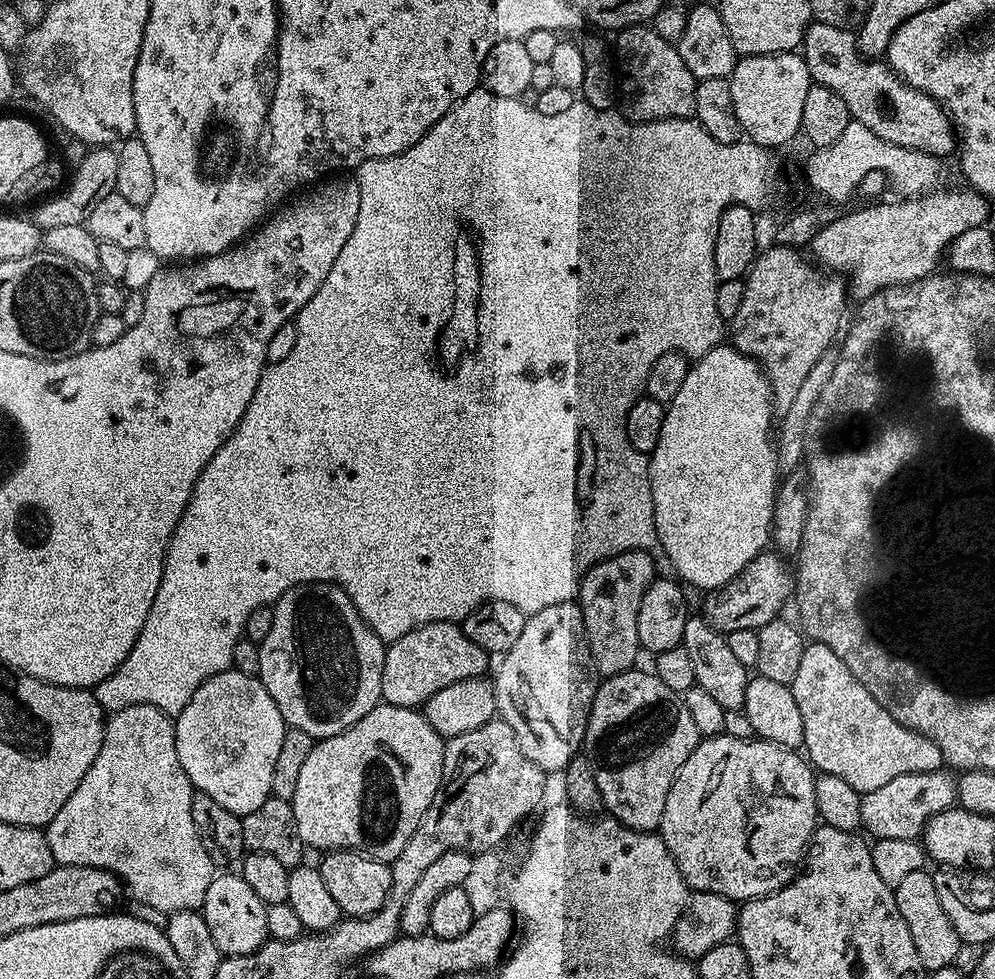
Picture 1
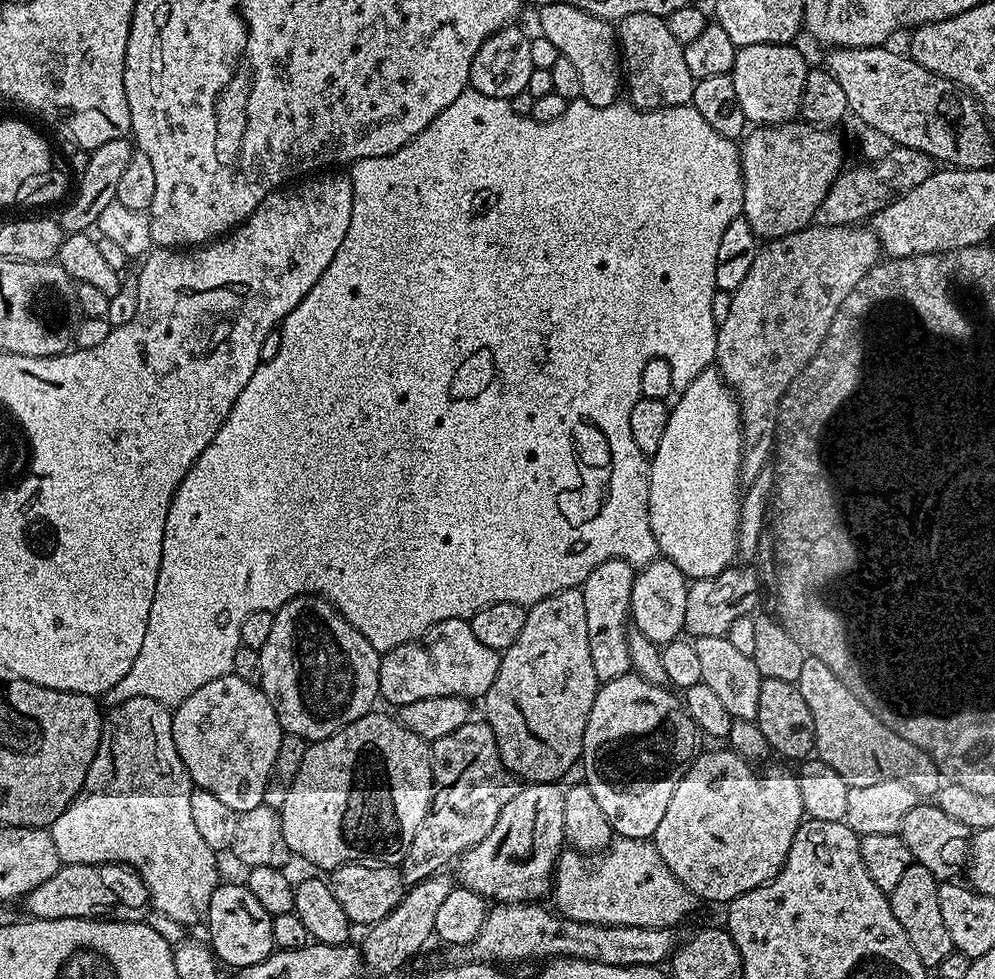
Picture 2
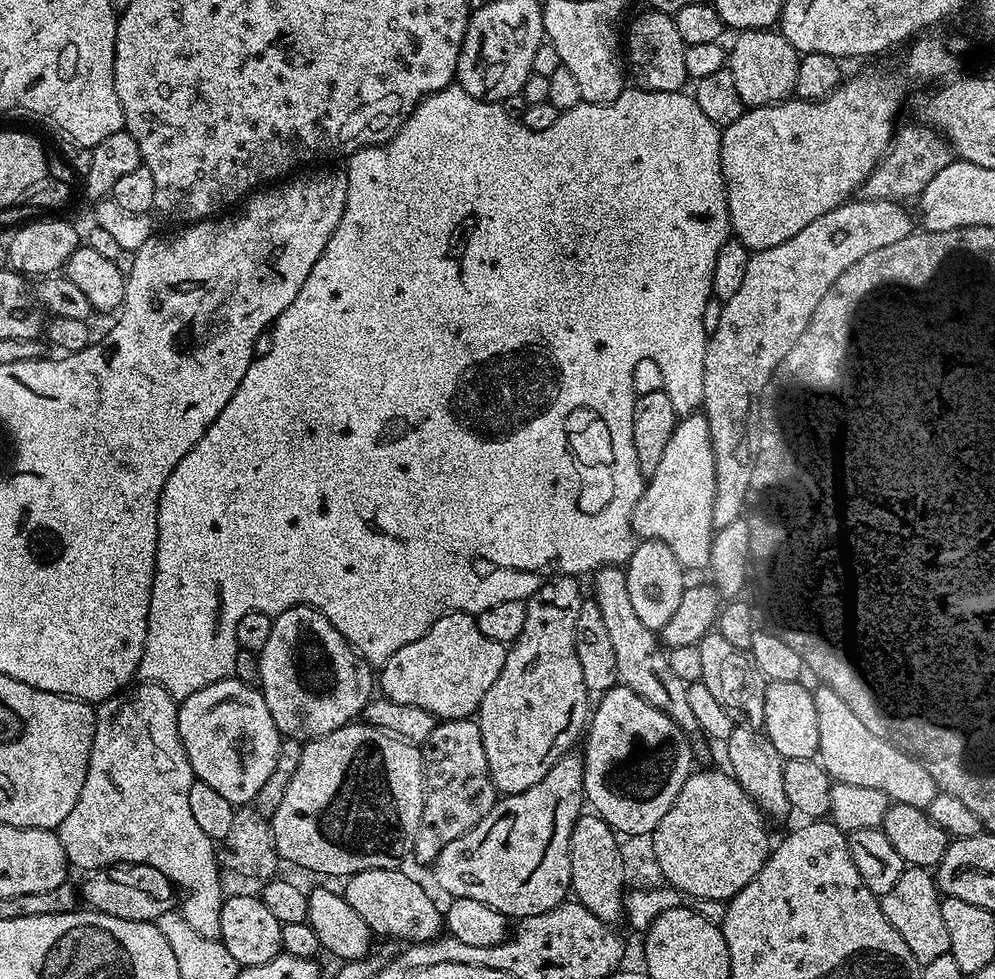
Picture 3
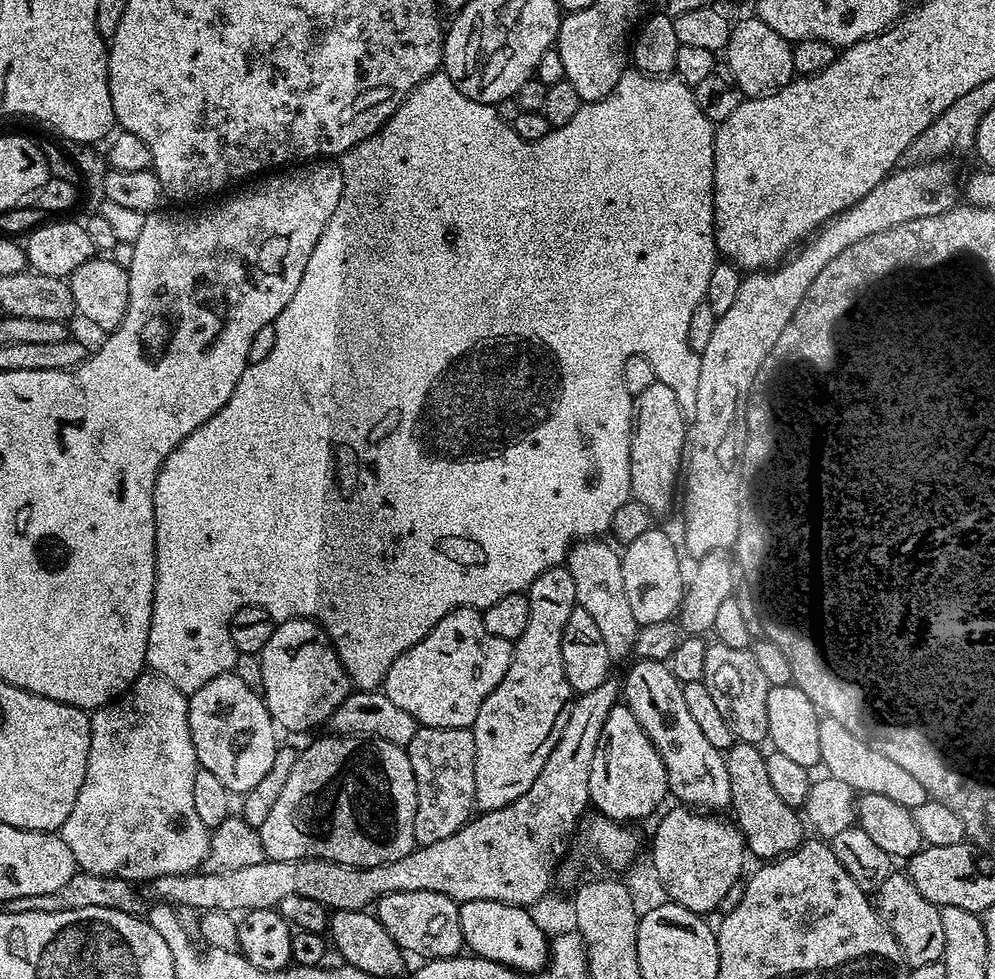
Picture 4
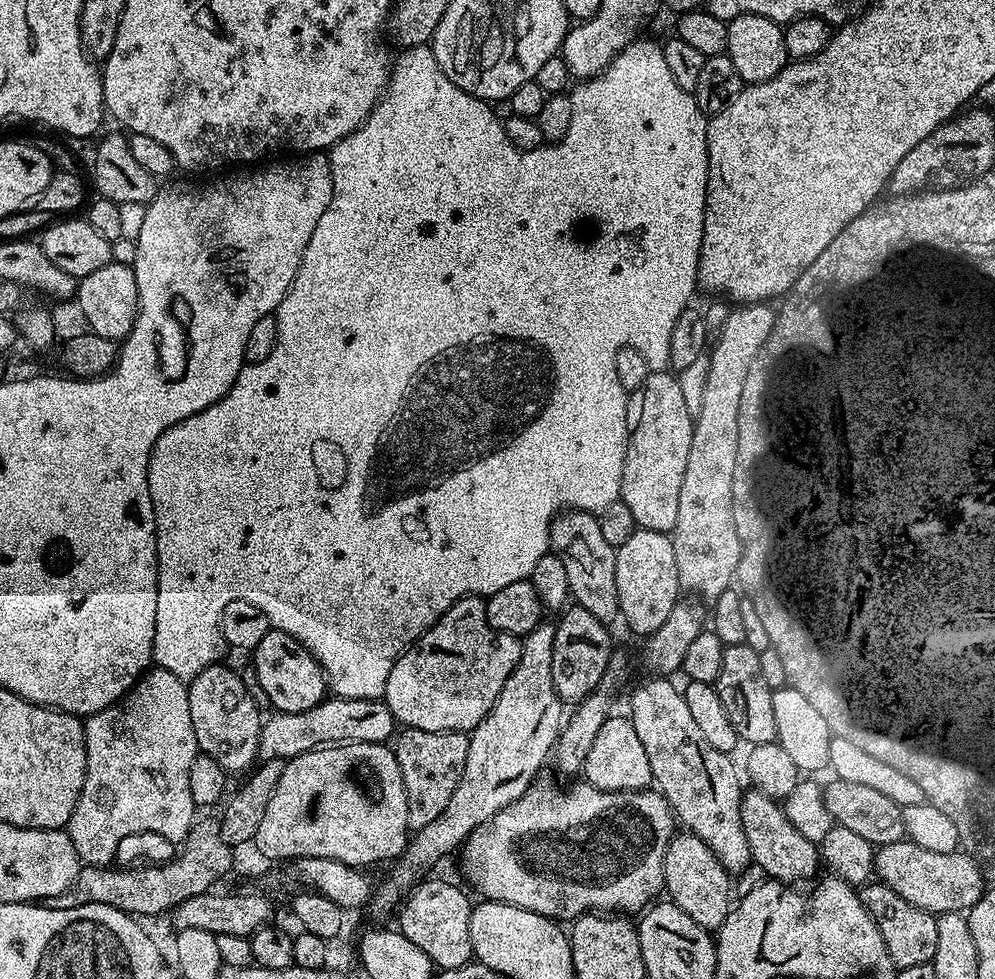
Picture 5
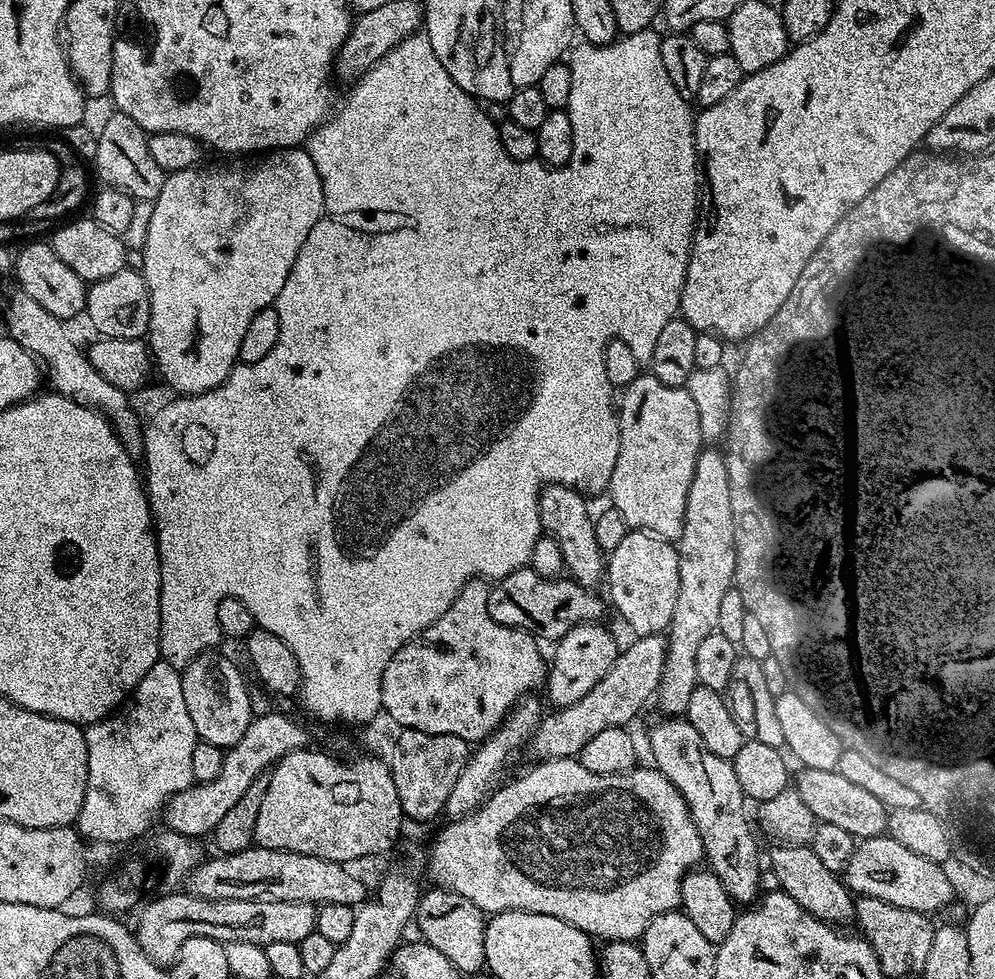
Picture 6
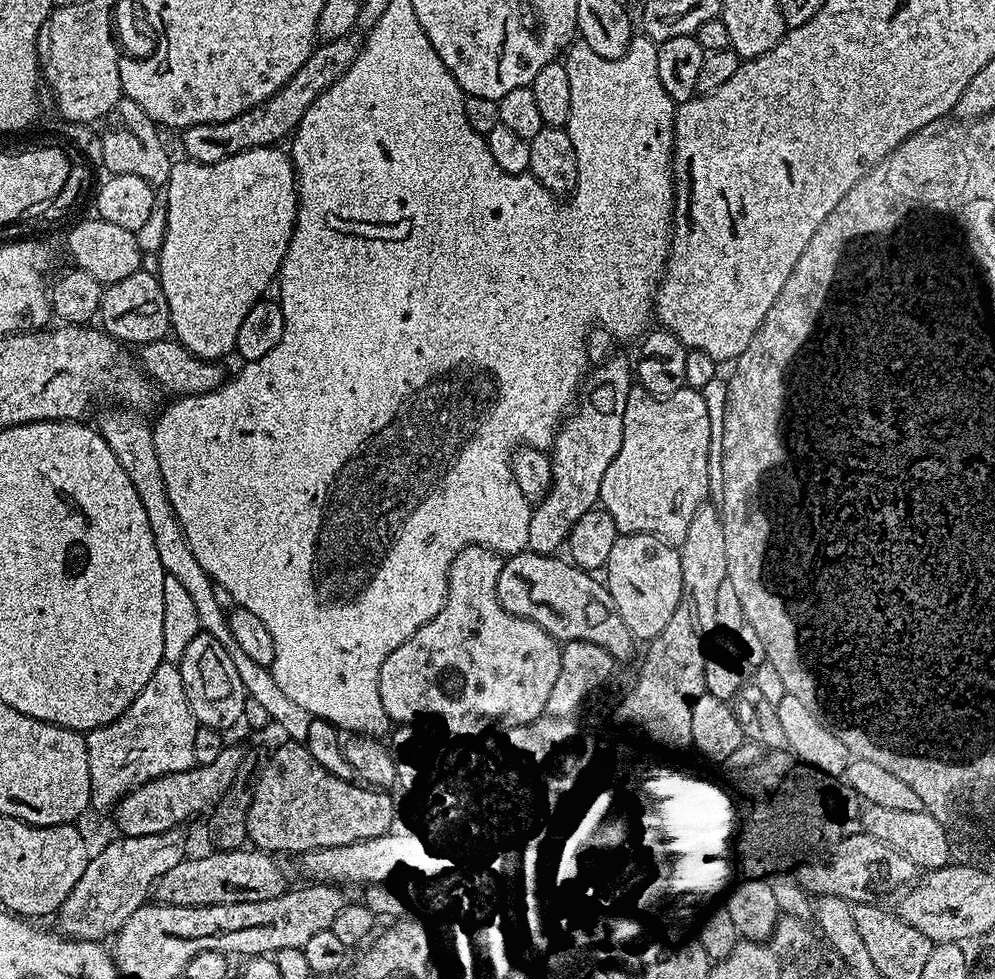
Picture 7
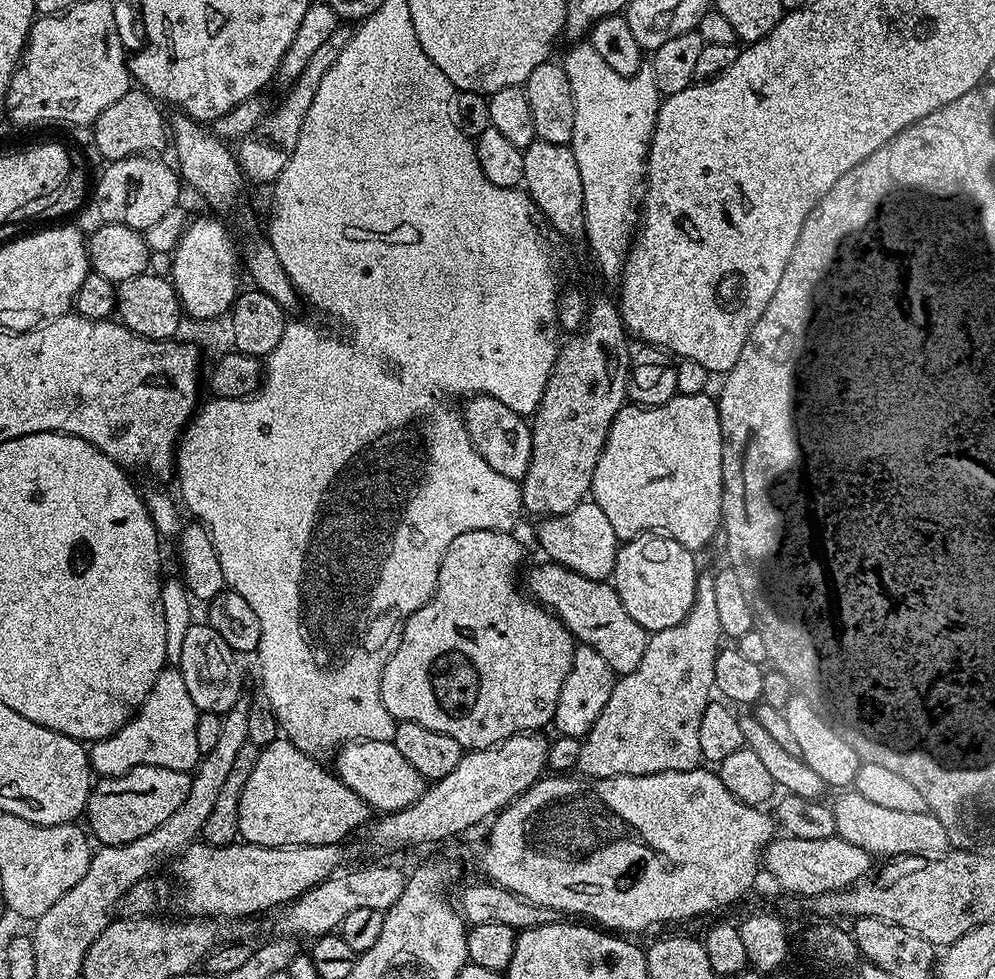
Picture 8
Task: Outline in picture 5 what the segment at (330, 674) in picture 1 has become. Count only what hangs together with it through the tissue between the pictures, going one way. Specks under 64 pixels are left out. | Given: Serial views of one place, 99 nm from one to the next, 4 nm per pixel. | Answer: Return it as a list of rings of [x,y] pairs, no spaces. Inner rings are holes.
[[[271,631],[258,642],[258,646],[250,654],[250,667],[258,674],[258,682],[262,682],[262,690],[266,690],[266,698],[270,698],[272,708],[276,712],[289,712],[298,714],[310,710],[316,704],[329,695],[328,679],[324,677],[324,671],[319,662],[310,654],[310,650],[302,642],[295,640],[290,634],[285,632]]]

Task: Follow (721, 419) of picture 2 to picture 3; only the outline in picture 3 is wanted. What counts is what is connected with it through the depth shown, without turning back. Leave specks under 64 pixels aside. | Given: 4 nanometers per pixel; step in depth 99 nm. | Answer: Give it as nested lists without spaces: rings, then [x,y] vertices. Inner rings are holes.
[[[702,414],[688,416],[685,420],[683,417],[670,434],[670,442],[666,442],[666,450],[670,454],[670,464],[672,460],[672,472],[664,472],[665,470],[660,470],[647,477],[642,498],[638,498],[638,506],[634,506],[632,529],[634,529],[640,540],[657,540],[658,542],[666,542],[666,546],[670,546],[674,550],[674,558],[678,558],[678,562],[686,570],[700,568],[703,564],[705,567],[710,561],[710,552],[712,550],[712,538],[714,535],[714,525],[712,522],[712,519],[714,518],[714,486],[716,485],[716,455],[712,449],[712,439],[710,438],[710,430],[708,429],[708,419]]]

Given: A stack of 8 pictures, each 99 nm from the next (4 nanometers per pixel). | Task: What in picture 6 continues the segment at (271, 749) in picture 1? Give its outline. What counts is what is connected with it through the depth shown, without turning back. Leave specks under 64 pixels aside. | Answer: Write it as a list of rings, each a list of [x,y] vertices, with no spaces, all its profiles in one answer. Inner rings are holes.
[[[197,651],[196,657],[181,671],[182,694],[186,697],[186,710],[190,710],[190,719],[196,727],[197,737],[210,746],[225,750],[232,748],[246,734],[253,714],[250,710],[248,684],[245,673],[234,666],[227,655],[220,652]]]

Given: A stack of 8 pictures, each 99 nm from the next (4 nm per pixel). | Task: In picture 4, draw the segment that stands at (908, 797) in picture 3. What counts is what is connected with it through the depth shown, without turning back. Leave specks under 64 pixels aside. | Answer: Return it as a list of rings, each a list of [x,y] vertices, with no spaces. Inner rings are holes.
[[[824,716],[818,726],[818,739],[822,745],[820,764],[825,768],[823,771],[841,782],[846,782],[856,794],[882,794],[910,809],[922,806],[922,802],[930,799],[926,786],[922,786],[922,782],[918,782],[914,774],[898,766],[898,762],[892,762],[879,748],[869,744],[861,736],[850,734],[850,730],[842,726],[842,722]]]

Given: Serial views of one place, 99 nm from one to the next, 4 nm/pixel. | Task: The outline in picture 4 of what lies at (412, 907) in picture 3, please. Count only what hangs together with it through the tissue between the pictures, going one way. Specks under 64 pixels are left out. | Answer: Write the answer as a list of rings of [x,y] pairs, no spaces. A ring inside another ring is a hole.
[[[430,890],[417,892],[394,892],[386,894],[374,905],[374,915],[390,934],[392,941],[405,953],[413,952],[428,960],[448,960],[461,955],[465,947],[460,921],[460,904],[446,894]]]

